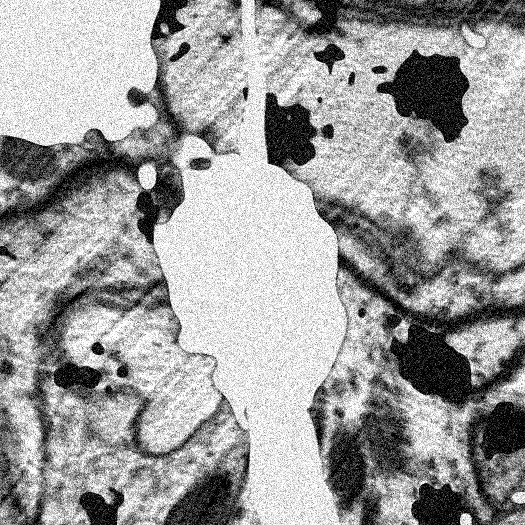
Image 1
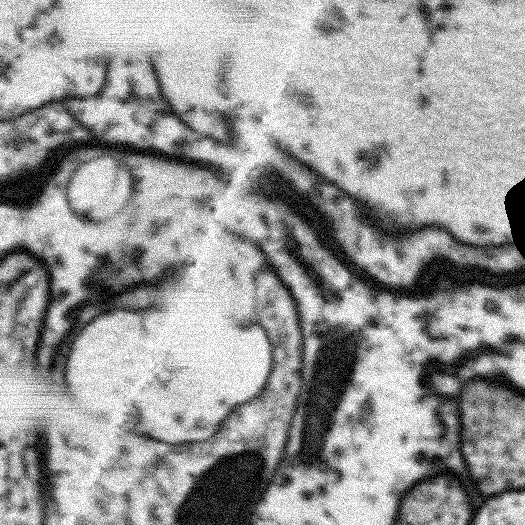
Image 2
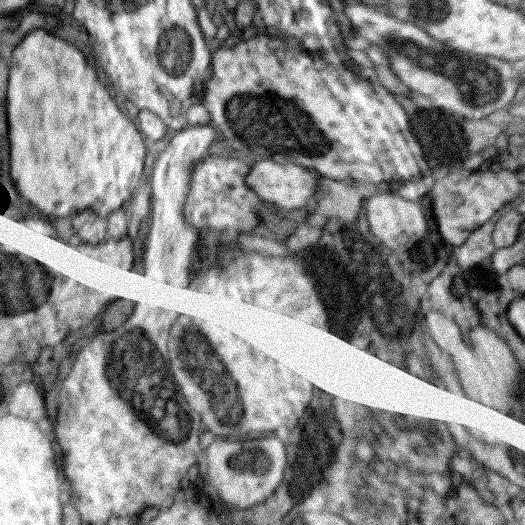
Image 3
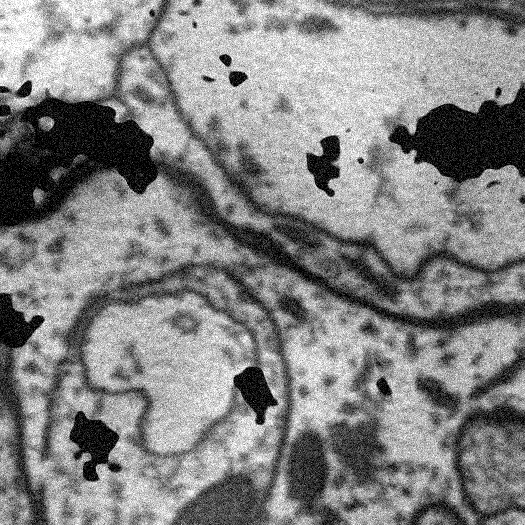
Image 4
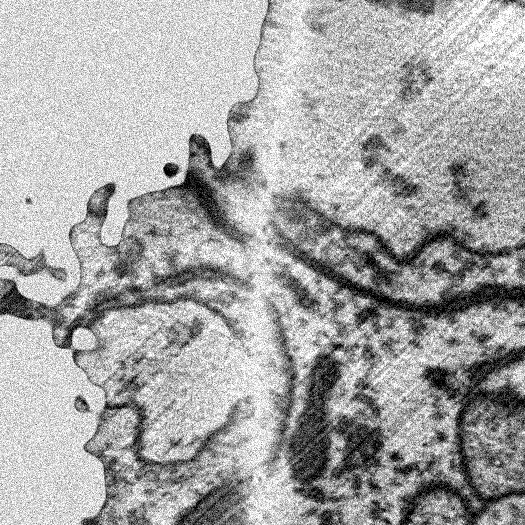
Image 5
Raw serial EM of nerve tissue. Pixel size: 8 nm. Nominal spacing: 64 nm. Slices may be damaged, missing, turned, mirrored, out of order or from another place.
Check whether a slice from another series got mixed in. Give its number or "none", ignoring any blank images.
3

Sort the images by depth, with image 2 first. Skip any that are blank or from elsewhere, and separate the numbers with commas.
2, 5, 4, 1

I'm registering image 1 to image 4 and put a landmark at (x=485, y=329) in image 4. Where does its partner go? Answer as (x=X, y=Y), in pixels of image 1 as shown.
(x=481, y=327)

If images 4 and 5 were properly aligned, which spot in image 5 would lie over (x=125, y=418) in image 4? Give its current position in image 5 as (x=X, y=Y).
(x=124, y=428)

